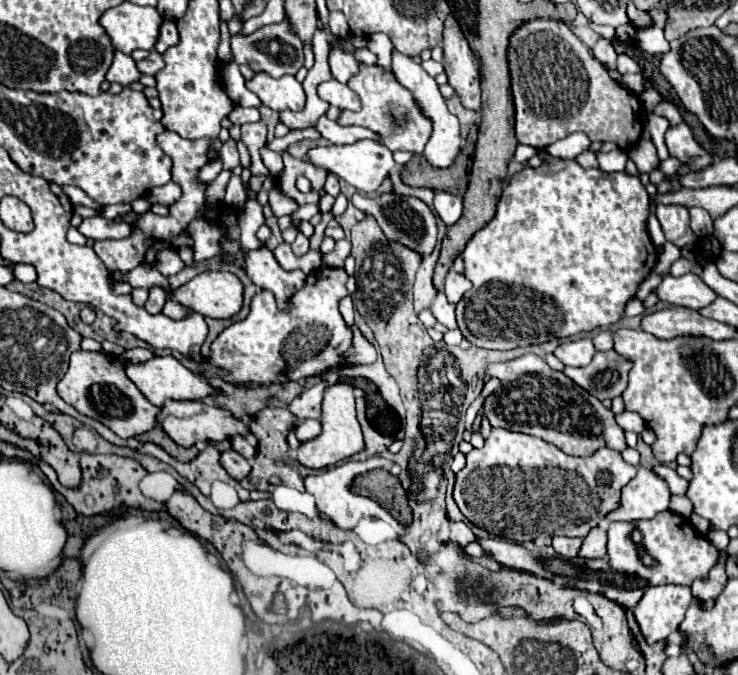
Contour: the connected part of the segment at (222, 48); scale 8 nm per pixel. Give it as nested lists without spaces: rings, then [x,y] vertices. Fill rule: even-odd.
[[[220,20],[220,43],[217,49],[218,62],[229,62],[231,60],[230,38],[226,22]]]

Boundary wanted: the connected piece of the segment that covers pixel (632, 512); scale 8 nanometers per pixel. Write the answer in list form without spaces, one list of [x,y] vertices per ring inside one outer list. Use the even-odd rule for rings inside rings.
[[[637,468],[637,476],[621,490],[619,506],[609,512],[607,520],[635,522],[641,518],[653,518],[657,512],[669,508],[669,488],[647,468]]]

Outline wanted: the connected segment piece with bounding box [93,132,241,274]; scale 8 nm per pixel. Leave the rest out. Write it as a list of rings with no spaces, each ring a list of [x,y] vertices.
[[[165,132],[161,136],[157,136],[157,144],[159,148],[173,158],[173,182],[177,186],[181,186],[181,198],[169,206],[169,214],[167,216],[159,216],[159,214],[153,214],[153,212],[143,212],[143,214],[137,214],[137,212],[129,212],[129,214],[123,214],[123,216],[117,216],[115,220],[117,222],[125,222],[131,226],[131,234],[121,238],[121,240],[97,240],[93,244],[93,250],[97,252],[97,256],[105,262],[109,274],[113,270],[131,270],[139,264],[145,262],[147,258],[147,252],[153,250],[153,252],[161,252],[161,250],[167,250],[167,248],[173,248],[173,250],[179,250],[179,248],[193,248],[193,238],[191,234],[187,232],[189,224],[195,220],[195,218],[205,218],[205,220],[211,220],[211,222],[217,222],[225,228],[225,234],[223,234],[223,240],[239,240],[239,216],[237,216],[237,210],[227,206],[227,204],[221,204],[221,206],[209,206],[207,204],[207,196],[205,196],[205,190],[209,184],[205,184],[203,180],[199,180],[199,170],[201,166],[207,164],[207,152],[211,150],[221,150],[221,140],[219,138],[201,138],[201,140],[185,140],[181,138],[179,134],[175,132]]]

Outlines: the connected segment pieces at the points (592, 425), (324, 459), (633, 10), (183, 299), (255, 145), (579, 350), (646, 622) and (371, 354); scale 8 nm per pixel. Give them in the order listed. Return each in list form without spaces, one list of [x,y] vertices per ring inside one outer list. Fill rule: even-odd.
[[[523,354],[511,362],[491,364],[487,368],[487,378],[491,376],[501,378],[501,386],[487,396],[483,404],[485,418],[491,422],[491,426],[537,436],[573,456],[591,456],[603,446],[617,452],[627,448],[623,430],[615,422],[613,412],[581,386],[573,384],[573,380],[569,380],[563,372],[551,370],[543,358]]]
[[[339,382],[333,386],[327,386],[323,396],[323,414],[321,414],[323,430],[317,438],[303,442],[297,450],[297,460],[307,468],[327,468],[333,466],[347,456],[363,450],[363,434],[361,426],[355,416],[355,398],[353,398],[353,386],[347,382]]]
[[[629,2],[629,6],[627,6],[627,16],[639,30],[645,30],[645,28],[653,26],[653,24],[649,24],[649,14],[641,12],[633,2]]]
[[[209,270],[171,290],[169,298],[203,316],[231,318],[241,310],[243,284],[231,272]]]
[[[253,122],[253,124],[243,124],[241,126],[241,140],[247,144],[249,154],[251,154],[251,170],[257,172],[265,172],[265,166],[261,162],[259,150],[265,146],[267,142],[267,126],[263,122]]]
[[[579,338],[579,340],[569,340],[557,346],[555,356],[565,364],[565,366],[587,366],[595,354],[595,346],[591,338]]]
[[[651,586],[645,590],[637,608],[633,608],[641,634],[649,644],[665,640],[675,632],[691,604],[689,586]]]
[[[355,332],[355,342],[349,352],[345,352],[347,358],[353,358],[353,362],[347,364],[371,364],[377,358],[377,350],[373,344],[369,344],[361,332]]]

